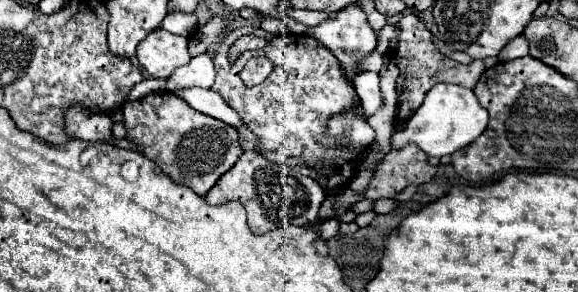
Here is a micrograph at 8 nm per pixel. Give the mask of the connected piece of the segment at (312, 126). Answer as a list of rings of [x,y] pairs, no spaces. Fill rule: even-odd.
[[[243,26],[229,32],[215,50],[217,78],[211,90],[221,94],[223,100],[239,114],[243,124],[257,136],[257,152],[263,158],[311,176],[315,182],[319,182],[327,196],[333,196],[339,188],[349,186],[349,182],[355,178],[365,150],[355,150],[353,154],[347,140],[337,140],[327,134],[325,124],[339,112],[349,112],[351,106],[359,108],[361,102],[357,92],[353,90],[351,82],[343,76],[345,72],[341,70],[337,58],[329,50],[325,50],[325,46],[321,46],[315,38],[309,36],[273,36],[273,40],[269,40],[265,48],[245,52],[237,62],[229,64],[229,46],[245,34],[267,36],[261,28],[255,26]],[[251,56],[267,56],[273,62],[273,72],[269,74],[269,80],[265,80],[263,84],[243,88],[243,82],[237,74],[243,70]]]

